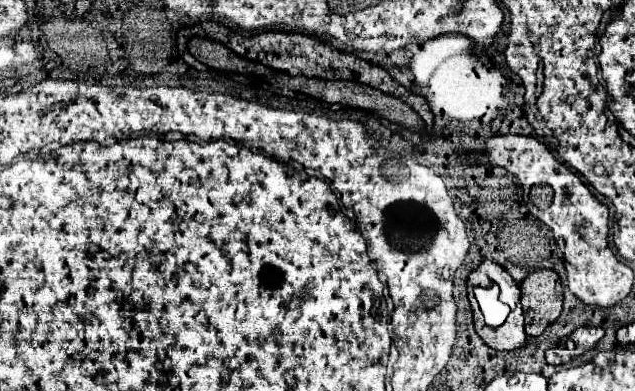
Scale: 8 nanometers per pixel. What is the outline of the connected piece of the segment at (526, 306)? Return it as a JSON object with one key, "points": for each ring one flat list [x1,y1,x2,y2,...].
{"points":[[539,269,521,281,521,305,525,313,525,333,541,335,563,307,563,289,553,269]]}

